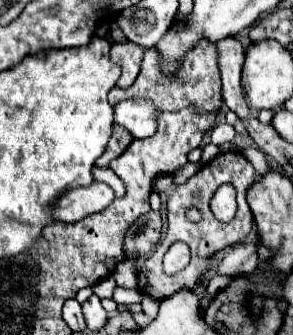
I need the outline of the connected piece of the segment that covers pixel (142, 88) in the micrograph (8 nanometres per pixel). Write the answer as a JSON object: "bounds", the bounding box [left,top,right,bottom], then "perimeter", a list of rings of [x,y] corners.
{"bounds":[108,40,223,114],"perimeter":[[[203,40],[199,46],[195,46],[195,50],[189,52],[189,56],[183,60],[179,76],[175,78],[167,78],[159,74],[157,52],[153,48],[147,50],[135,84],[125,89],[115,86],[108,94],[108,101],[113,108],[117,103],[132,98],[147,98],[155,102],[161,110],[181,110],[181,108],[193,106],[195,110],[199,110],[199,114],[205,114],[205,112],[217,114],[219,108],[223,106],[223,98],[221,98],[221,76],[219,76],[219,66],[217,66],[215,44],[209,44]]]}

